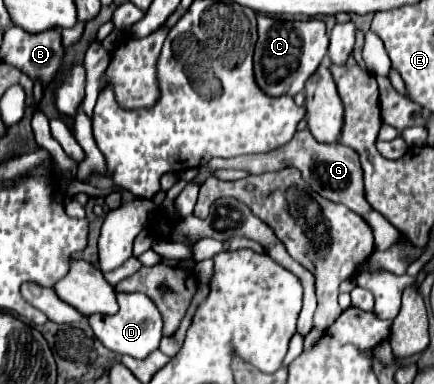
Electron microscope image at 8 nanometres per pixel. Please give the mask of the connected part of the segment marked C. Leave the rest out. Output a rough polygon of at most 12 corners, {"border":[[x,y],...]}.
{"border":[[257,16],[255,78],[295,96],[329,36],[313,20]]}

